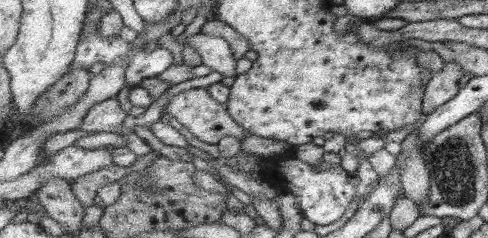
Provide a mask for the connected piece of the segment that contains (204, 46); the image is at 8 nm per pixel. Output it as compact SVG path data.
M199 31L187 37L184 44L195 48L204 66L219 72L224 77L237 77L238 63L227 39Z

